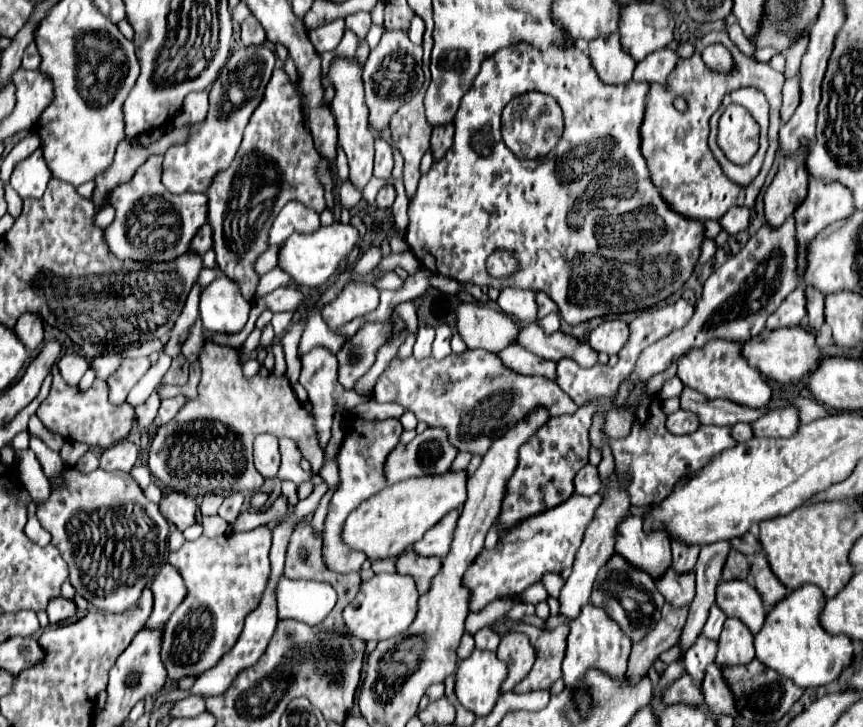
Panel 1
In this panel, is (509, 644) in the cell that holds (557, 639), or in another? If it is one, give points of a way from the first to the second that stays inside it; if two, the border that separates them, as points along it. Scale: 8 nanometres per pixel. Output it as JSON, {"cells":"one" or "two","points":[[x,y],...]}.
{"cells":"two","points":[[511,631],[525,632],[525,635],[529,636],[530,643],[536,653],[533,668],[512,690]]}

